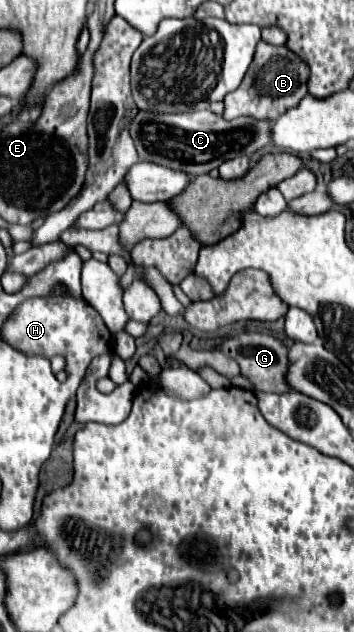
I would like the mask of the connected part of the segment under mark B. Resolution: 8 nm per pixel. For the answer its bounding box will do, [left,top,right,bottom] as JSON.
[222,41,308,121]

